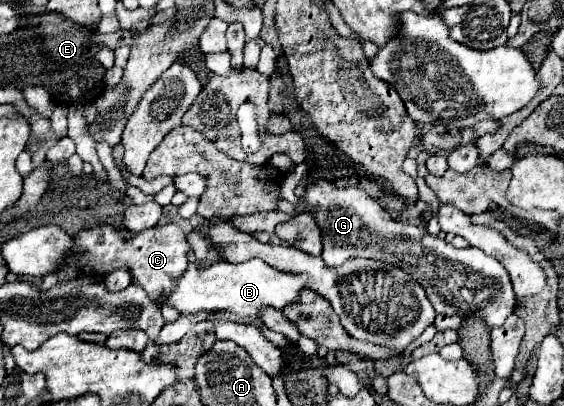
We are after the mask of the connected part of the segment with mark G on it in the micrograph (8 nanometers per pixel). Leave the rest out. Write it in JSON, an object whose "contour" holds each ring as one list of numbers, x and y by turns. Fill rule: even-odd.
{"contour":[[314,179,306,187,306,191,302,193,300,199,304,199,308,205,316,207,316,211,312,211,312,215,314,215,316,225,322,231,322,259,328,267,340,267,346,259,352,259,352,257,364,257,364,259,392,263,392,265,400,267,402,271,408,271,424,287,436,313,460,315,462,319,466,319,468,315,480,315,480,319,484,319,490,327,502,325,506,321,506,317,514,311,516,295,512,291,510,277,508,277,504,265,500,265,500,261,492,259,484,251,474,249,474,247,456,249,450,243,438,239,438,237,432,237,424,227,394,221,364,189,358,189,358,187,340,187,338,189,328,179]]}

